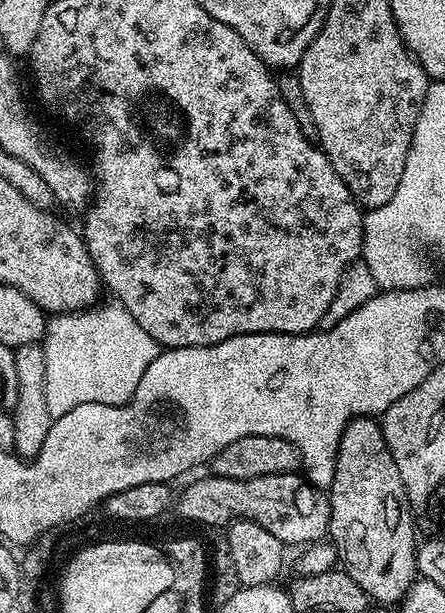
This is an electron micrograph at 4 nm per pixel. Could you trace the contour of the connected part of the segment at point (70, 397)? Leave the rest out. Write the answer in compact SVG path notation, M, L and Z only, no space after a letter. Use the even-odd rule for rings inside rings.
M100 303L82 312L61 312L48 319L41 345L45 358L45 399L52 417L65 414L73 410L73 406L85 402L128 404L137 390L137 382L141 382L141 374L145 374L149 362L159 356L161 346L145 334L145 329L133 319L133 314L129 314L123 304L110 303Z

